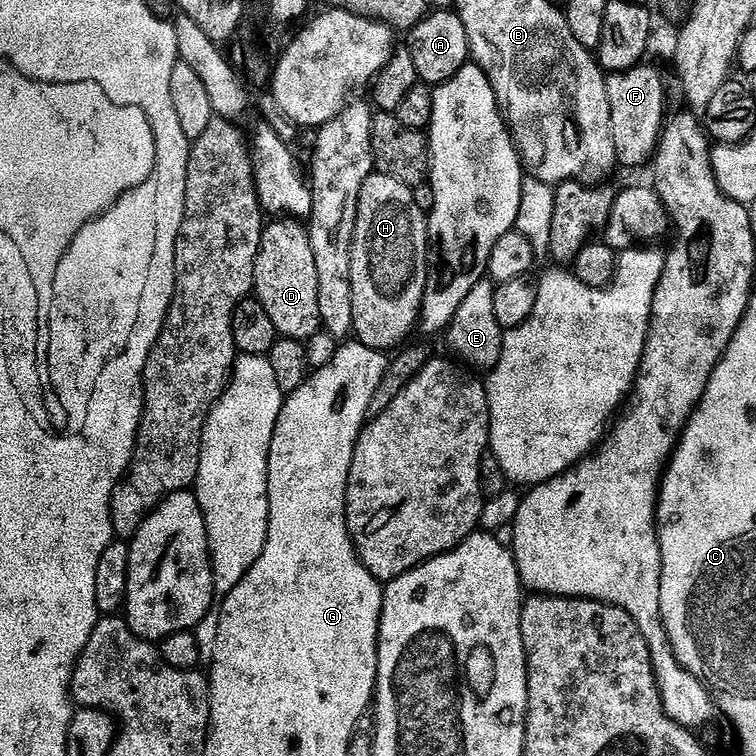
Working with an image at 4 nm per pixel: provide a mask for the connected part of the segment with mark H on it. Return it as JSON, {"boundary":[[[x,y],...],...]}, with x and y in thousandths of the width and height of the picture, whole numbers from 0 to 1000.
{"boundary":[[[501,230],[487,233],[479,246],[479,257],[474,262],[474,283],[463,347],[466,398],[468,399],[466,439],[475,454],[485,460],[504,463],[524,459],[528,462],[536,454],[533,450],[544,442],[550,423],[553,429],[558,418],[567,353],[566,288],[562,280],[553,278],[553,267],[548,262],[545,249],[520,234]]]}

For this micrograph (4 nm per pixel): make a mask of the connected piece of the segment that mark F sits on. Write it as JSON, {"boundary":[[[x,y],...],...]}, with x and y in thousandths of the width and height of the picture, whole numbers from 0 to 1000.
{"boundary":[[[848,82],[827,95],[808,97],[802,104],[802,130],[807,135],[807,183],[812,188],[816,218],[821,224],[847,222],[852,216],[856,218],[866,208],[873,193],[873,181],[881,163],[878,106],[873,102],[872,93],[861,90],[857,82]]]}

